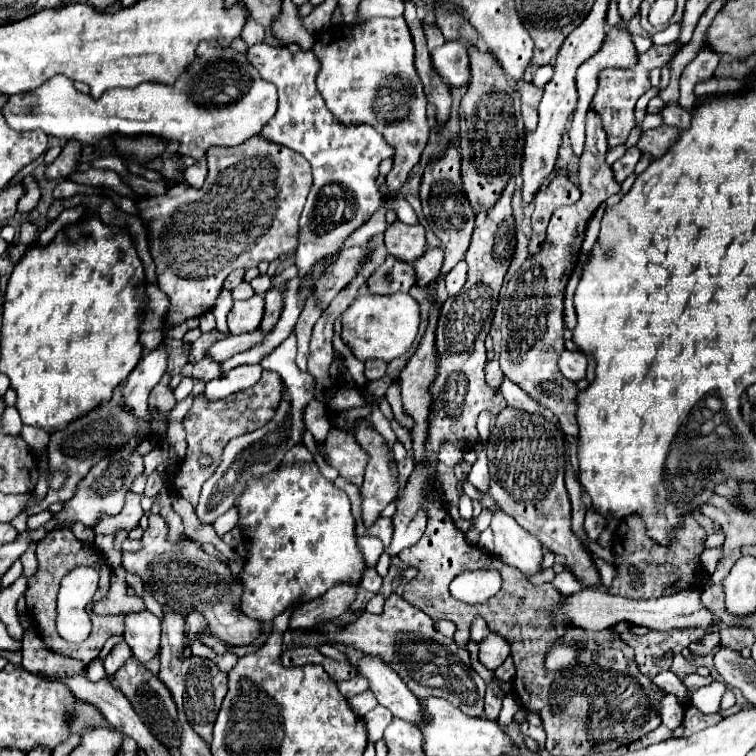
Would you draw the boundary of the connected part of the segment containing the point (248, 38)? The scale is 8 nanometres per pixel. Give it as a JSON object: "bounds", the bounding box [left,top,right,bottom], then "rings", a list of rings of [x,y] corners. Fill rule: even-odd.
{"bounds":[241,16,265,46],"rings":[[[249,16],[241,33],[241,38],[251,46],[261,43],[264,37],[265,29]]]}

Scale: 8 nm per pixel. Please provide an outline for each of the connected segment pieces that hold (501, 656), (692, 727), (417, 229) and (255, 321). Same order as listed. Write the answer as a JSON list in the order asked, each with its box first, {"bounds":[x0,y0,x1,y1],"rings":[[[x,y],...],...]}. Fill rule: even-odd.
[{"bounds":[478,632,510,670],"rings":[[[492,632],[478,646],[478,660],[488,670],[496,670],[506,660],[508,654],[510,654],[508,642],[504,642],[504,638],[500,638],[498,634],[492,634]]]},{"bounds":[682,706,722,736],"rings":[[[686,706],[686,718],[684,718],[684,724],[682,724],[684,736],[694,734],[694,732],[700,732],[702,728],[712,726],[712,724],[716,724],[716,722],[720,722],[720,720],[722,720],[720,714],[710,714],[710,716],[706,716],[706,714],[698,712],[694,706]]]},{"bounds":[384,220,426,262],"rings":[[[396,220],[386,228],[384,244],[388,254],[392,254],[394,258],[402,262],[414,262],[416,258],[420,258],[420,254],[424,254],[424,246],[426,246],[424,228],[420,224],[408,226]]]},{"bounds":[228,294,264,334],"rings":[[[254,294],[248,300],[234,302],[234,306],[228,314],[230,334],[244,334],[244,332],[256,330],[256,326],[260,326],[262,314],[264,314],[264,300],[258,294]]]}]

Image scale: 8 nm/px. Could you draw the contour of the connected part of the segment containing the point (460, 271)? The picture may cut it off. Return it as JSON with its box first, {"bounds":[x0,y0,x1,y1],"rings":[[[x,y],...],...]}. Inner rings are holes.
{"bounds":[444,260,466,296],"rings":[[[460,260],[460,262],[446,274],[444,282],[446,282],[446,290],[448,290],[450,296],[458,294],[458,292],[462,290],[464,282],[466,282],[466,262]]]}

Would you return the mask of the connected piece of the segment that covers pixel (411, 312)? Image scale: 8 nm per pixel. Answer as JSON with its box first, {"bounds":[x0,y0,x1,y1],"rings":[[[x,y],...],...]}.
{"bounds":[342,290,418,362],"rings":[[[362,290],[352,302],[352,306],[342,314],[342,342],[362,362],[366,362],[368,358],[390,362],[410,348],[418,334],[418,324],[418,302],[410,294],[396,292],[386,296],[372,296]]]}

